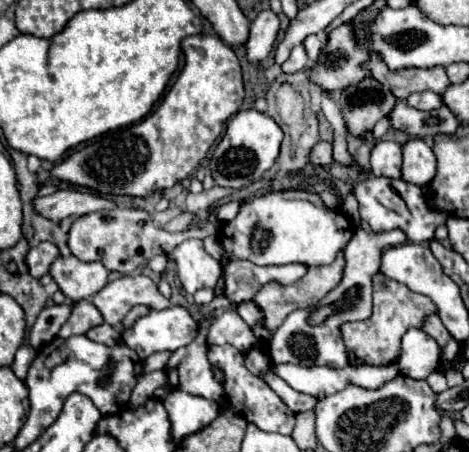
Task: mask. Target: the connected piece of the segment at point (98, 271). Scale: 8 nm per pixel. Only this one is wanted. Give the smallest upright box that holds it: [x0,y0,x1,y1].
[49,254,109,302]

